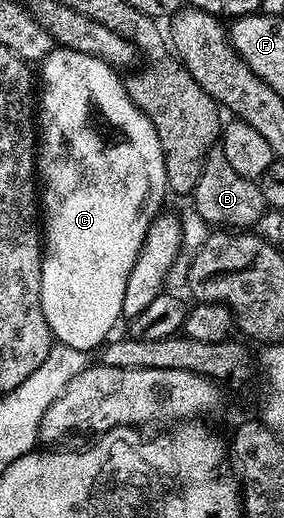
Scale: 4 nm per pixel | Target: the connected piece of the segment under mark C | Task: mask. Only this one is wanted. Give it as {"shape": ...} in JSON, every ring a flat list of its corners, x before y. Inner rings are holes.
{"shape":[[54,46,51,47,46,59,41,61,40,68,42,68,42,84,40,80,40,99,36,104,36,124,40,129,40,147,36,152,36,180,40,185,40,220,44,225,40,306,57,343,72,346,72,350,93,353,111,339,110,331,117,326,118,320,123,319,121,307,124,303,128,276,132,273,133,264,140,254,141,247,144,246,145,235,148,234,150,224,163,211,162,199,168,196,164,150,160,150,160,138,156,138,156,130,150,119,137,108,132,98,128,98,123,77,118,77,121,75,104,62,100,62,100,58,92,58,92,54,80,54,80,50]]}

